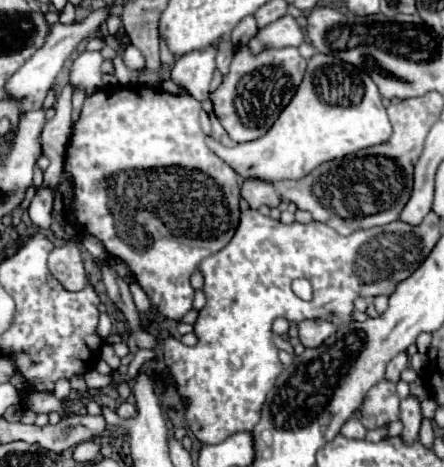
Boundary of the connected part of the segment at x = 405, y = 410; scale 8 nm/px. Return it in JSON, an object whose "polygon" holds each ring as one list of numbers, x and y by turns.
{"polygon":[[408,397,402,401,400,405,400,421,404,425,402,429,402,439,406,439,406,443,414,443,414,439,418,439,418,429,422,423,422,413,420,413,420,401,416,397]]}

